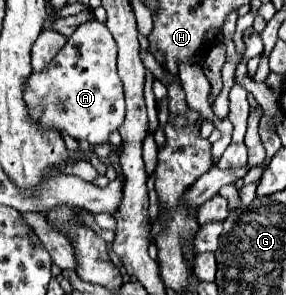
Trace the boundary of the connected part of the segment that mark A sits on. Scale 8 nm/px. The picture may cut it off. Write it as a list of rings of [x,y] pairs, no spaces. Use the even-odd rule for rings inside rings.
[[[91,19],[75,29],[75,33],[67,39],[65,47],[57,53],[57,57],[43,69],[33,71],[25,83],[23,97],[27,101],[27,113],[33,123],[41,131],[57,131],[67,133],[77,141],[87,141],[91,145],[109,143],[109,135],[117,131],[125,119],[125,97],[123,97],[123,83],[117,75],[117,45],[111,37],[105,23]]]

